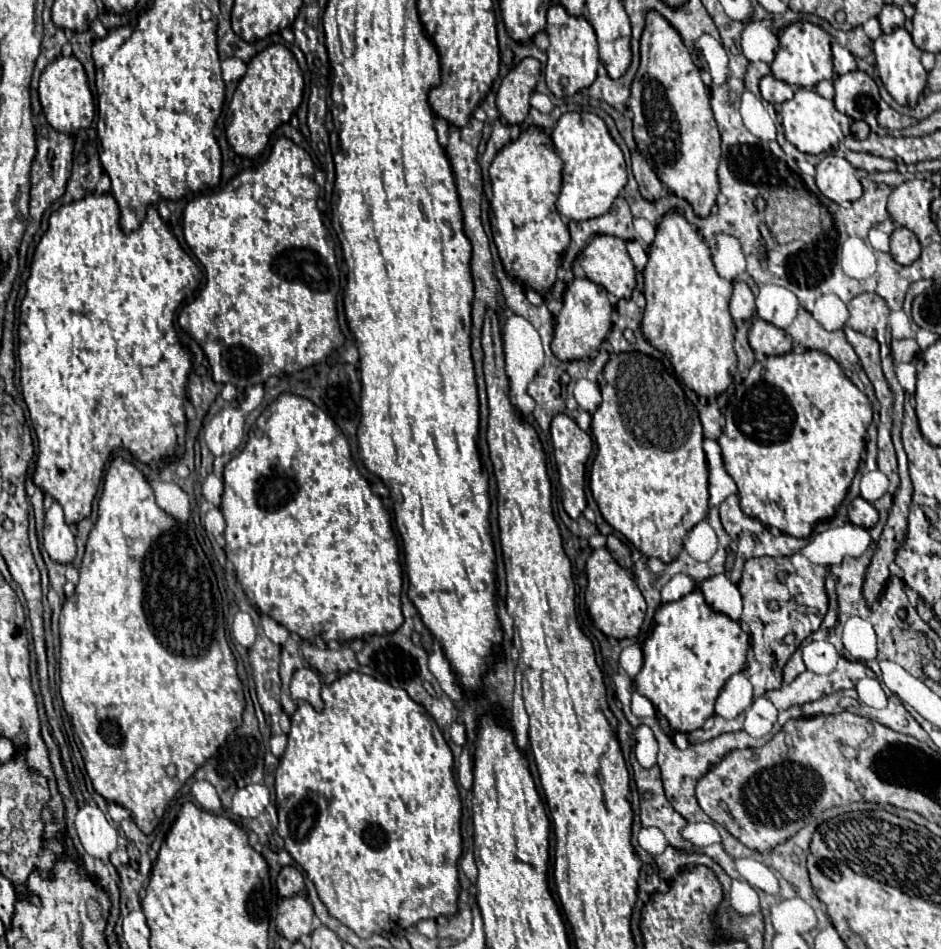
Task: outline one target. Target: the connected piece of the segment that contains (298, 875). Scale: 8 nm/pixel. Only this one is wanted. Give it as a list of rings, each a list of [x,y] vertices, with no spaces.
[[[292,866],[282,868],[276,884],[278,884],[278,892],[280,892],[282,898],[292,898],[292,896],[296,896],[296,894],[304,894],[304,892],[306,892],[302,872],[298,872],[298,870],[292,868]]]

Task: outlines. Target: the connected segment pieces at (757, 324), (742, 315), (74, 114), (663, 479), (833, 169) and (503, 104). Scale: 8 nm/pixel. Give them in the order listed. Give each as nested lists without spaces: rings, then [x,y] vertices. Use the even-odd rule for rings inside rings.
[[[754,318],[750,328],[750,346],[756,354],[780,356],[792,350],[792,338],[788,338],[786,330],[776,328],[762,318]]]
[[[734,282],[734,292],[730,298],[730,314],[736,322],[750,320],[756,314],[756,304],[754,304],[754,294],[744,282]]]
[[[60,56],[54,58],[40,76],[40,104],[46,114],[46,120],[52,128],[64,134],[74,134],[82,128],[88,128],[94,120],[96,108],[94,108],[94,96],[88,86],[88,78],[84,72],[84,66],[78,62],[76,56]]]
[[[640,352],[612,354],[610,362],[604,368],[604,382],[600,384],[600,390],[602,390],[602,404],[592,416],[592,436],[594,436],[596,446],[598,446],[598,454],[596,454],[596,460],[594,460],[590,471],[590,490],[594,494],[594,500],[596,500],[598,508],[600,508],[602,518],[614,530],[624,534],[624,538],[630,540],[630,544],[634,544],[646,558],[658,558],[664,564],[670,564],[674,558],[678,558],[678,554],[682,550],[684,536],[698,522],[702,522],[708,516],[708,466],[706,466],[706,454],[702,450],[704,438],[702,438],[702,426],[700,426],[700,420],[698,420],[698,412],[696,412],[694,404],[686,398],[682,384],[664,370],[662,362],[654,360],[654,358],[646,356],[646,354],[640,354]]]
[[[826,156],[816,166],[816,184],[832,202],[854,202],[862,194],[862,184],[856,178],[852,164],[840,156]]]
[[[526,58],[520,62],[520,66],[512,68],[496,94],[496,108],[500,112],[500,118],[514,126],[522,124],[528,118],[530,112],[530,96],[536,88],[536,82],[540,78],[540,62],[536,58]]]

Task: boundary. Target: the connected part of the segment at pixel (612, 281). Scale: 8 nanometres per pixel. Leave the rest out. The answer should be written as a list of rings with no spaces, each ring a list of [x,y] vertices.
[[[594,236],[588,246],[584,248],[582,252],[582,258],[580,258],[580,264],[586,272],[586,278],[600,284],[602,288],[606,288],[606,292],[614,294],[616,298],[630,298],[632,296],[632,290],[636,286],[636,280],[634,280],[634,264],[626,252],[626,242],[616,238],[616,236]]]

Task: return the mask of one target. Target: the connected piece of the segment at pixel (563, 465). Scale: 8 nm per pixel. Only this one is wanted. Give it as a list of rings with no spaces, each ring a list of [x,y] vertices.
[[[558,414],[552,420],[552,442],[554,442],[554,456],[556,456],[556,466],[560,474],[560,484],[562,484],[562,504],[564,510],[568,512],[570,518],[578,518],[582,510],[586,508],[586,496],[584,496],[584,474],[586,474],[586,460],[592,454],[592,438],[580,430],[574,418],[566,414]]]

